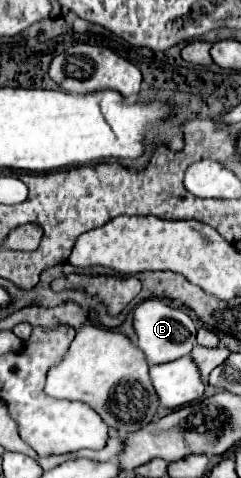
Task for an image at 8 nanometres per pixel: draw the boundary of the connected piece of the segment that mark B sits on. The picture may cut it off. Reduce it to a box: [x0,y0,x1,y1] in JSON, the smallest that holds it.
[133,298,197,364]

